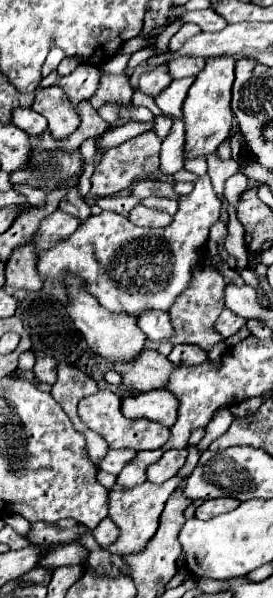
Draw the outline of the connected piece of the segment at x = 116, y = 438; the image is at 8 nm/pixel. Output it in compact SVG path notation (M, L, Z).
M101 390L93 396L87 396L79 402L79 416L81 420L99 436L105 438L105 442L109 444L109 448L133 448L133 450L155 450L159 446L163 446L169 438L169 428L155 424L151 420L127 420L121 412L119 412L119 396L109 392L109 390Z

